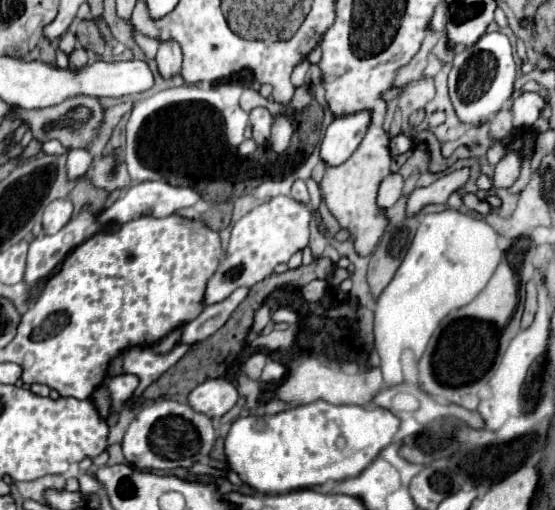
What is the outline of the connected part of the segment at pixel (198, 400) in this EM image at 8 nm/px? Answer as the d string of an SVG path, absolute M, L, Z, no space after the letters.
M208 379L188 395L188 405L210 419L220 419L238 401L236 387L226 379Z

